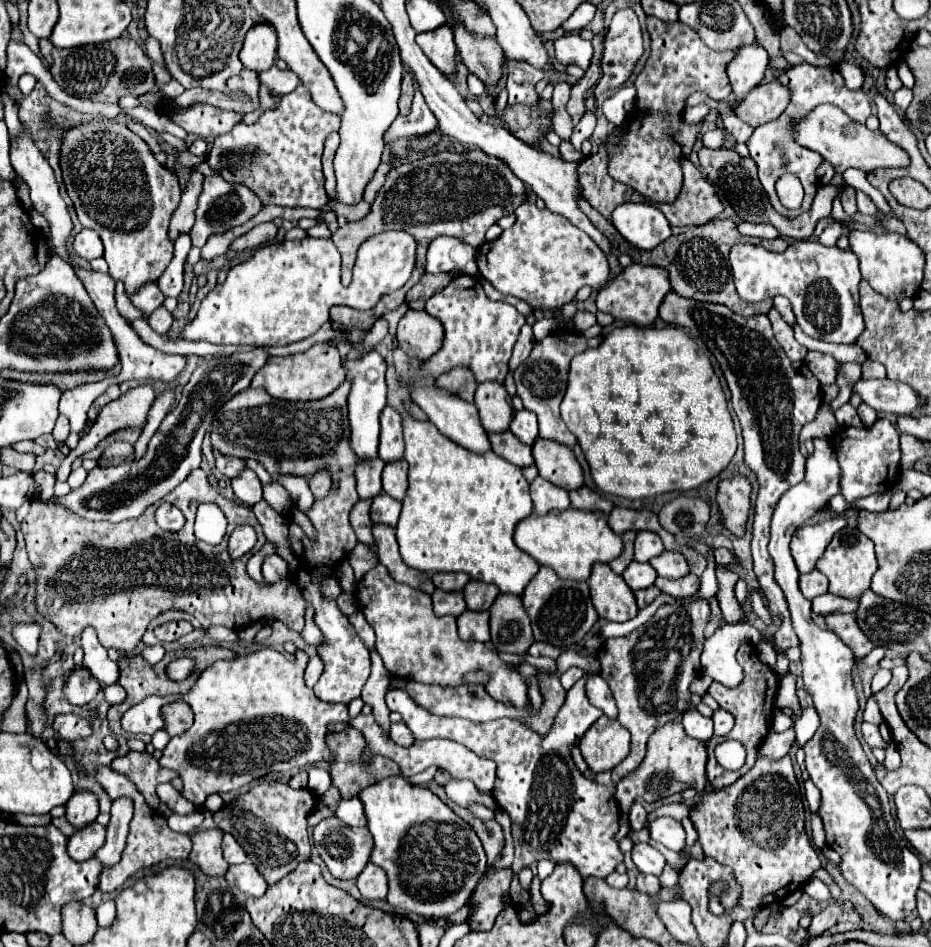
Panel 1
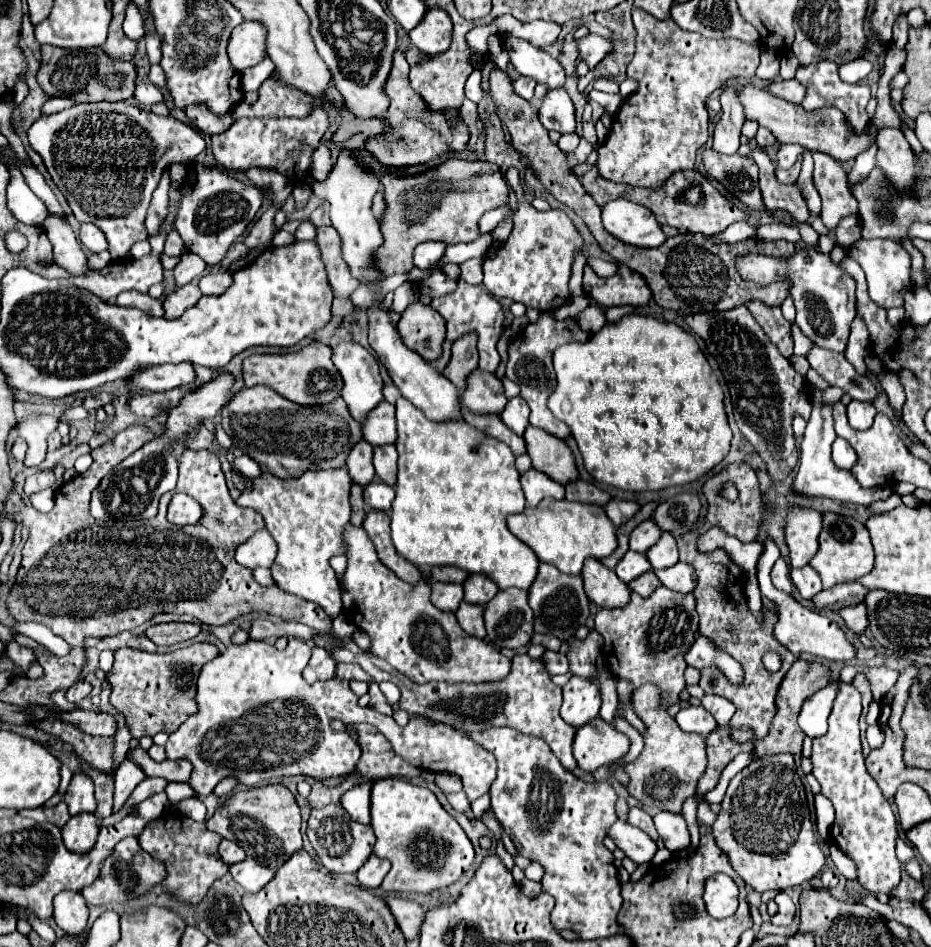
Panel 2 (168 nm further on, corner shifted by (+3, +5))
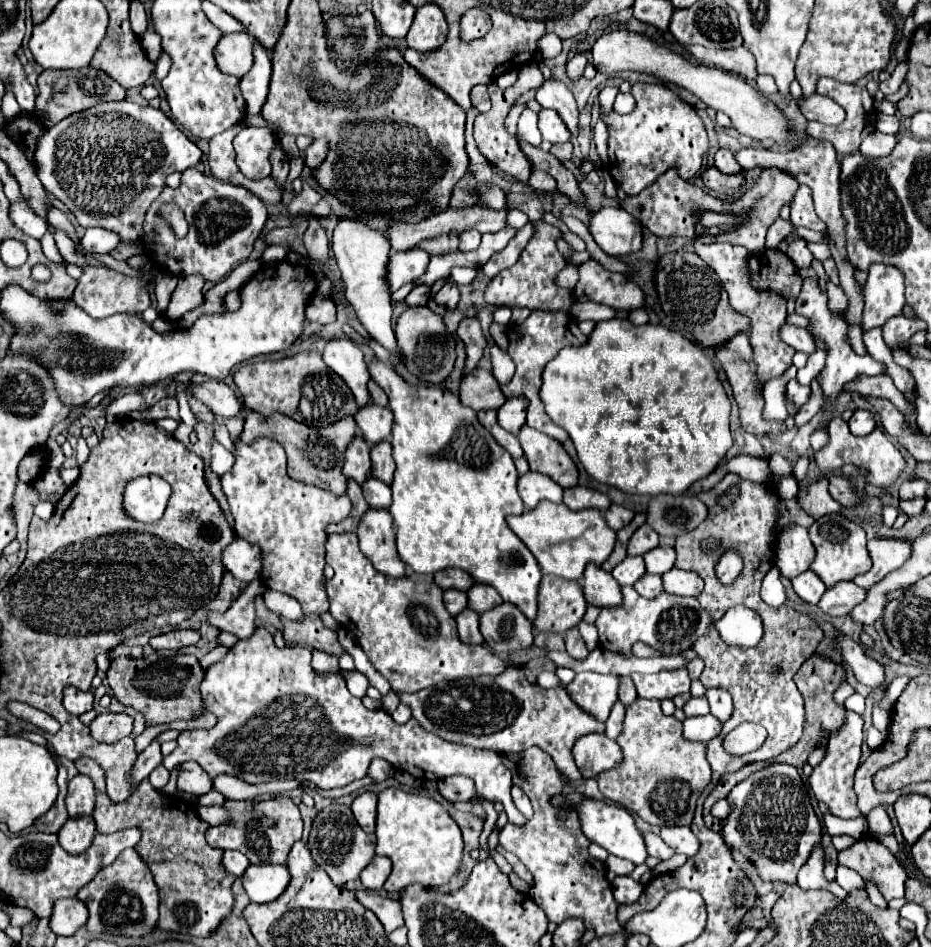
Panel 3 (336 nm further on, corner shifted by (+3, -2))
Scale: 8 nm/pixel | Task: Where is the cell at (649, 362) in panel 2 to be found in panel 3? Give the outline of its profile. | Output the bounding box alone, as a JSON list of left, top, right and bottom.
[540,319,732,495]

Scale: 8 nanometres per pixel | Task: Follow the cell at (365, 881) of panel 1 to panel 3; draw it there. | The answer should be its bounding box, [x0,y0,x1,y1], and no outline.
[360,855,392,891]

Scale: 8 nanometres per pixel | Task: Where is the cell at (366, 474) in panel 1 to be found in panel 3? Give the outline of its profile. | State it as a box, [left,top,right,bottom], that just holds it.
[344,435,370,483]

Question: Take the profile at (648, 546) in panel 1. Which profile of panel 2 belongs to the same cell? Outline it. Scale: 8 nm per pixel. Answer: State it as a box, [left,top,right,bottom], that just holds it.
[630,520,662,554]

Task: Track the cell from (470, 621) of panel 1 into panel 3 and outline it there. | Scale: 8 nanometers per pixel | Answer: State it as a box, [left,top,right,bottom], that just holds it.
[456,609,484,643]

